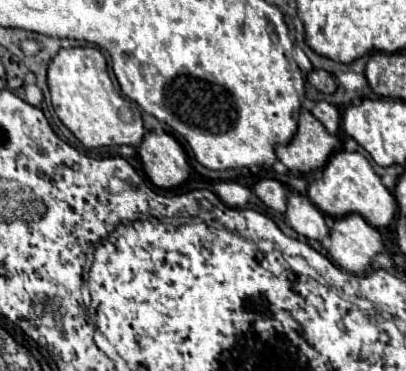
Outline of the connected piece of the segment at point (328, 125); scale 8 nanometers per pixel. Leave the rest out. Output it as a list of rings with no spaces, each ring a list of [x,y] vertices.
[[[318,102],[312,108],[312,114],[322,122],[322,126],[330,132],[330,134],[338,134],[340,130],[340,112],[336,106],[328,104],[328,102]]]

